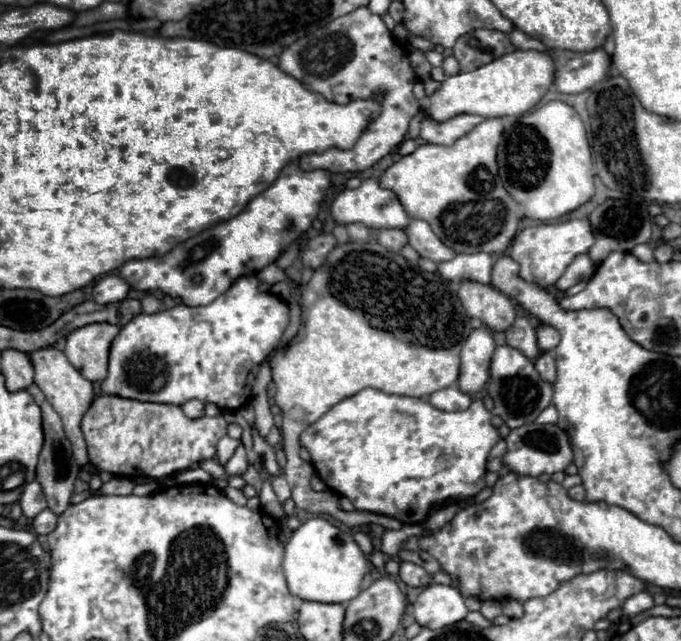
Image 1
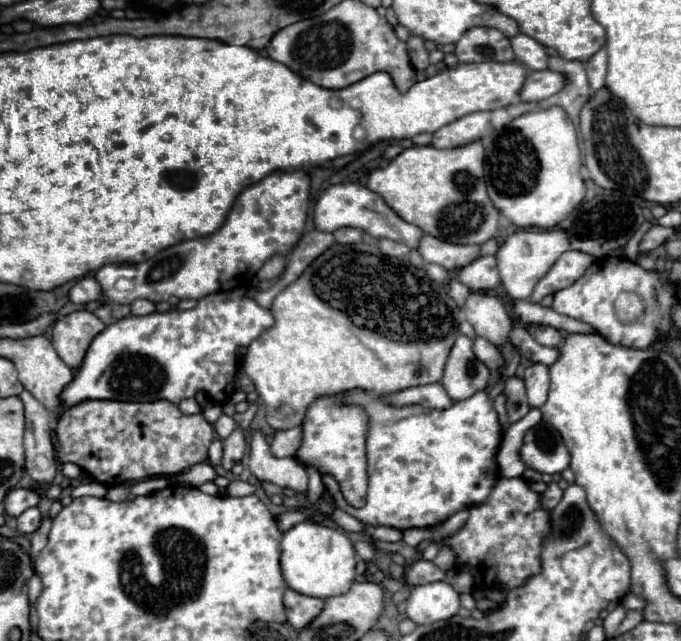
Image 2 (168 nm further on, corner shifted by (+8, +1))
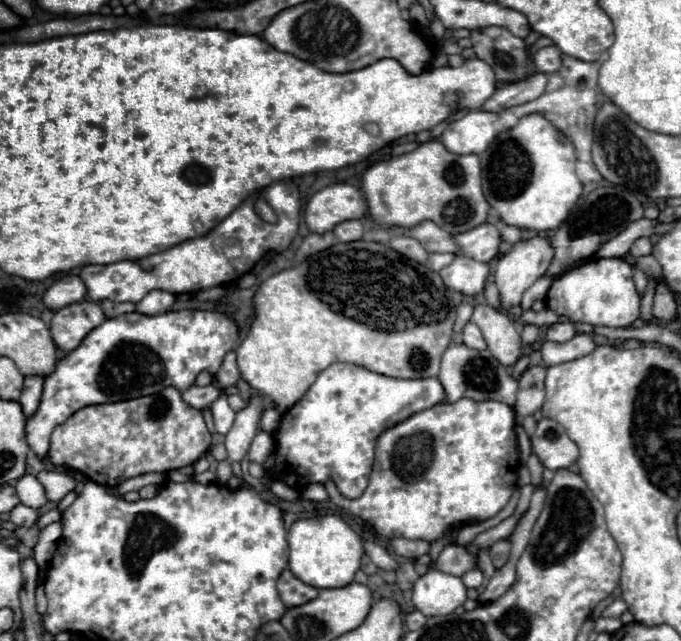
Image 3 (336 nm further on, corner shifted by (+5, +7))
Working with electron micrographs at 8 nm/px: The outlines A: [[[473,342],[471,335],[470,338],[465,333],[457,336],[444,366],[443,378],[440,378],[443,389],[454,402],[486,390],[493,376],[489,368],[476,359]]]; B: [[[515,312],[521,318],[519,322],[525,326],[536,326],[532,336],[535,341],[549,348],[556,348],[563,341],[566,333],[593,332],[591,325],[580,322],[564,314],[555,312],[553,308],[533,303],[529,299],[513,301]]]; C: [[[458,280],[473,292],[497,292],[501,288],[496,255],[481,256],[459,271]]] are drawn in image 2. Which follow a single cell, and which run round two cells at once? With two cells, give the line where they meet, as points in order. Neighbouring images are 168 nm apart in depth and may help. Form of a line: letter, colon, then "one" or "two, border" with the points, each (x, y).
A: one
B: two, border (536, 326), (538, 324), (550, 325), (563, 334)
C: one

